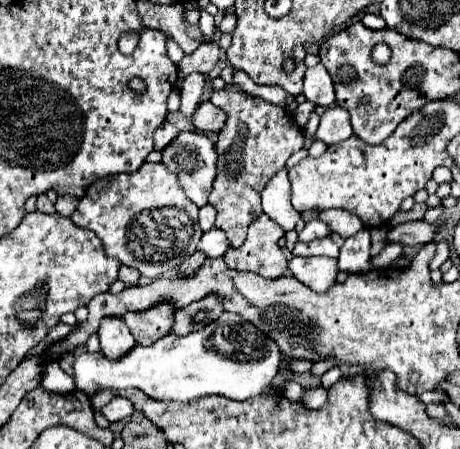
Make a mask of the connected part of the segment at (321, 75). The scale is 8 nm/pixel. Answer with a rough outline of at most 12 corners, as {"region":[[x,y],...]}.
{"region":[[322,63],[306,71],[302,93],[328,107],[334,85]]}

